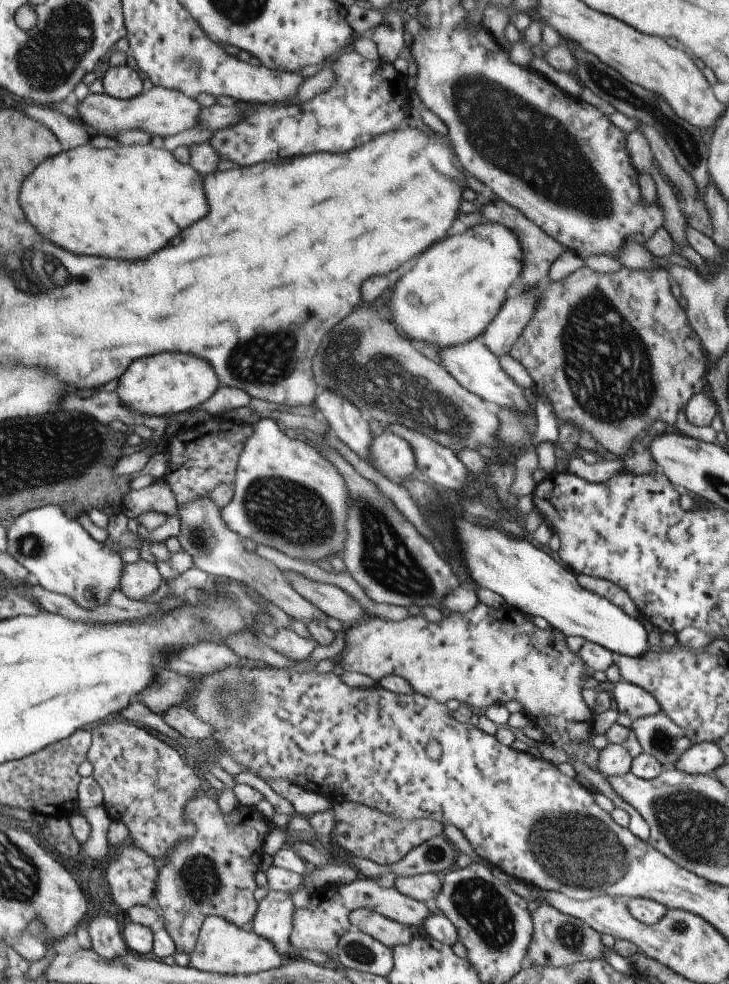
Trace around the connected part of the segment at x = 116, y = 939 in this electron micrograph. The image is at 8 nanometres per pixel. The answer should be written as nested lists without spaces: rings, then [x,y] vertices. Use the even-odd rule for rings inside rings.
[[[103,914],[93,919],[88,932],[92,942],[91,948],[107,960],[119,959],[131,952],[113,916]]]

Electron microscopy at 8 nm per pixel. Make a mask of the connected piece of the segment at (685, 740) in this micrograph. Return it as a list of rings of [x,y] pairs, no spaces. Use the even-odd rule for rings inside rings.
[[[661,710],[654,715],[633,719],[629,728],[641,750],[655,758],[663,768],[673,767],[693,744],[685,731]]]

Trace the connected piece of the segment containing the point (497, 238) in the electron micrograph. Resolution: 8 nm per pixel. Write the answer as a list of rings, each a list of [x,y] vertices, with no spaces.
[[[487,222],[487,224],[477,224],[473,228],[467,228],[467,232],[459,234],[459,236],[449,236],[445,238],[443,242],[439,244],[433,244],[427,252],[423,252],[415,266],[405,272],[399,282],[395,284],[395,290],[393,290],[393,296],[391,296],[391,304],[389,304],[389,310],[393,315],[393,320],[389,320],[390,323],[394,324],[394,327],[400,332],[400,335],[407,337],[411,342],[420,340],[426,342],[434,347],[446,347],[458,345],[468,340],[475,338],[478,334],[481,334],[486,329],[486,326],[493,320],[493,317],[497,314],[503,301],[509,296],[513,286],[518,282],[520,272],[522,271],[522,248],[520,242],[517,240],[516,234],[503,224],[493,224],[493,222]]]

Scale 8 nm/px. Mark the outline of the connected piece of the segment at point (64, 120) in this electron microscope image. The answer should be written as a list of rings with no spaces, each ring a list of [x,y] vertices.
[[[20,100],[16,106],[17,109],[23,111],[27,116],[42,122],[48,126],[61,141],[63,150],[74,149],[83,145],[88,145],[92,140],[89,136],[89,130],[86,126],[61,112],[53,112],[42,105],[26,103]]]

